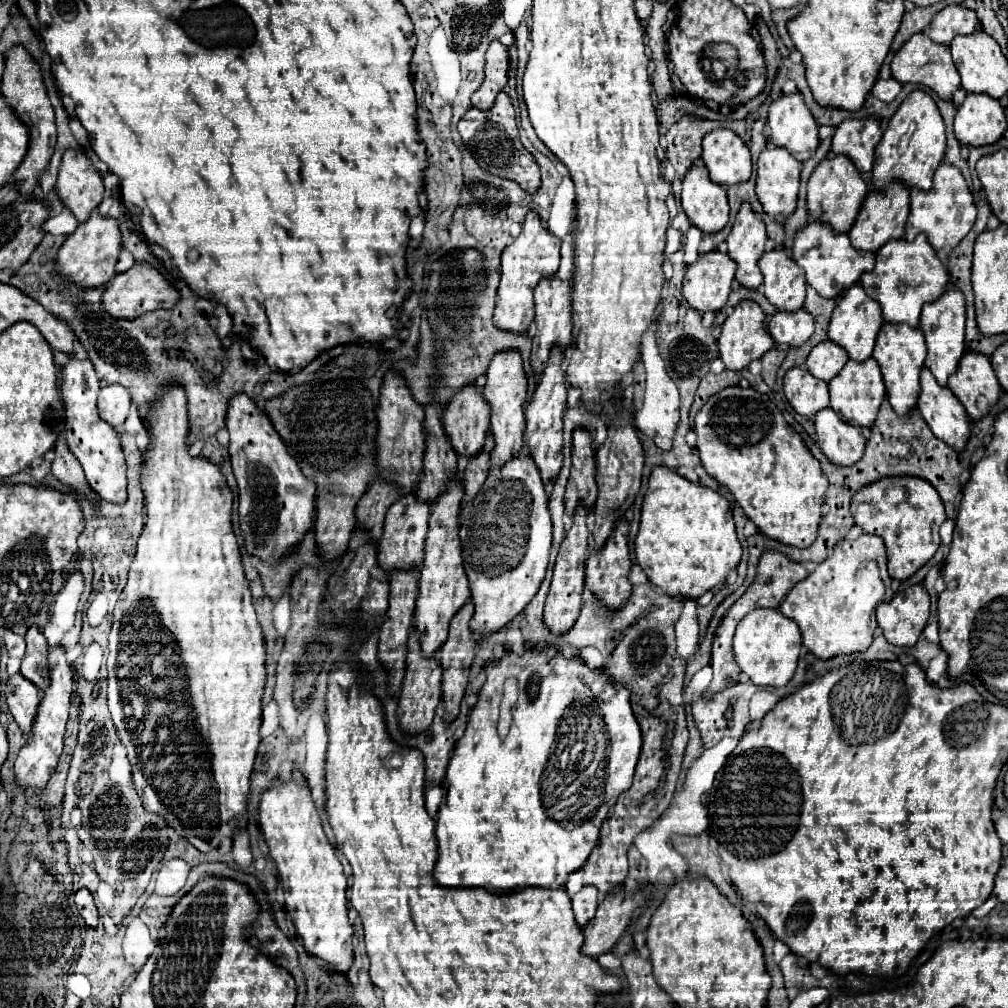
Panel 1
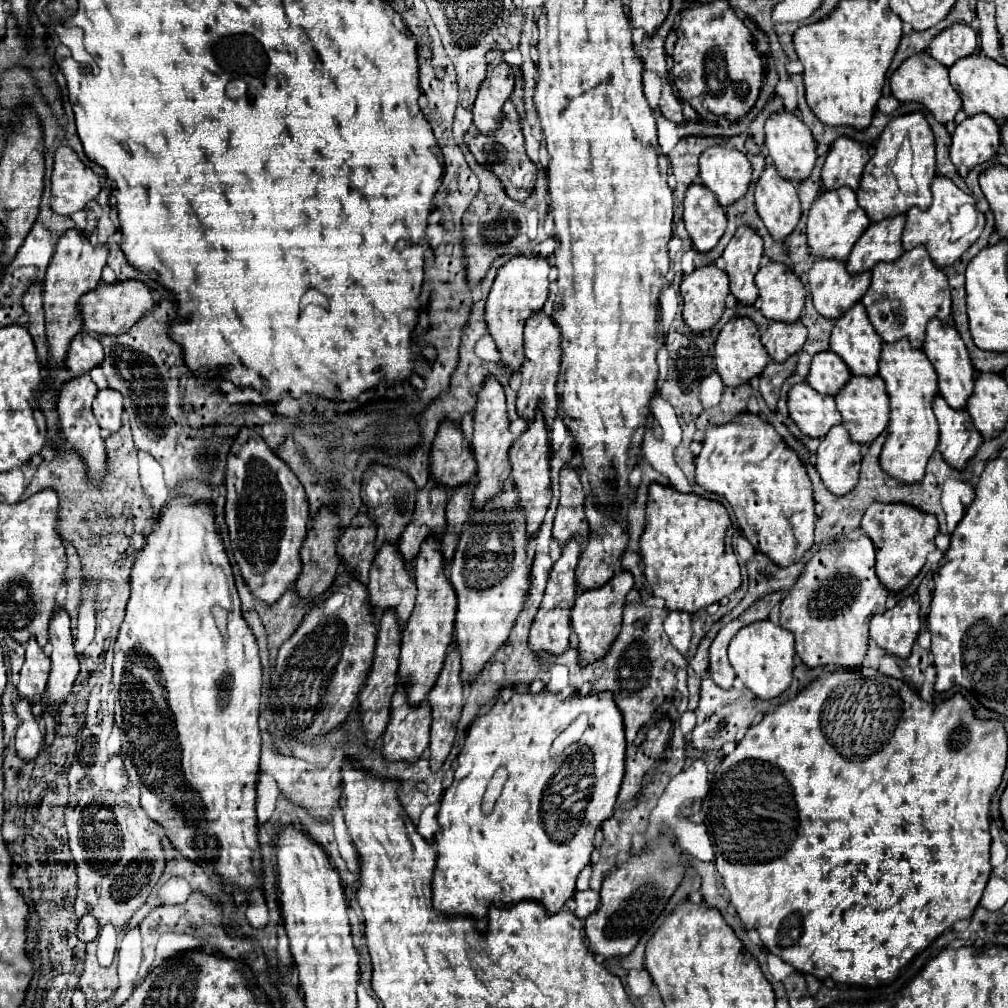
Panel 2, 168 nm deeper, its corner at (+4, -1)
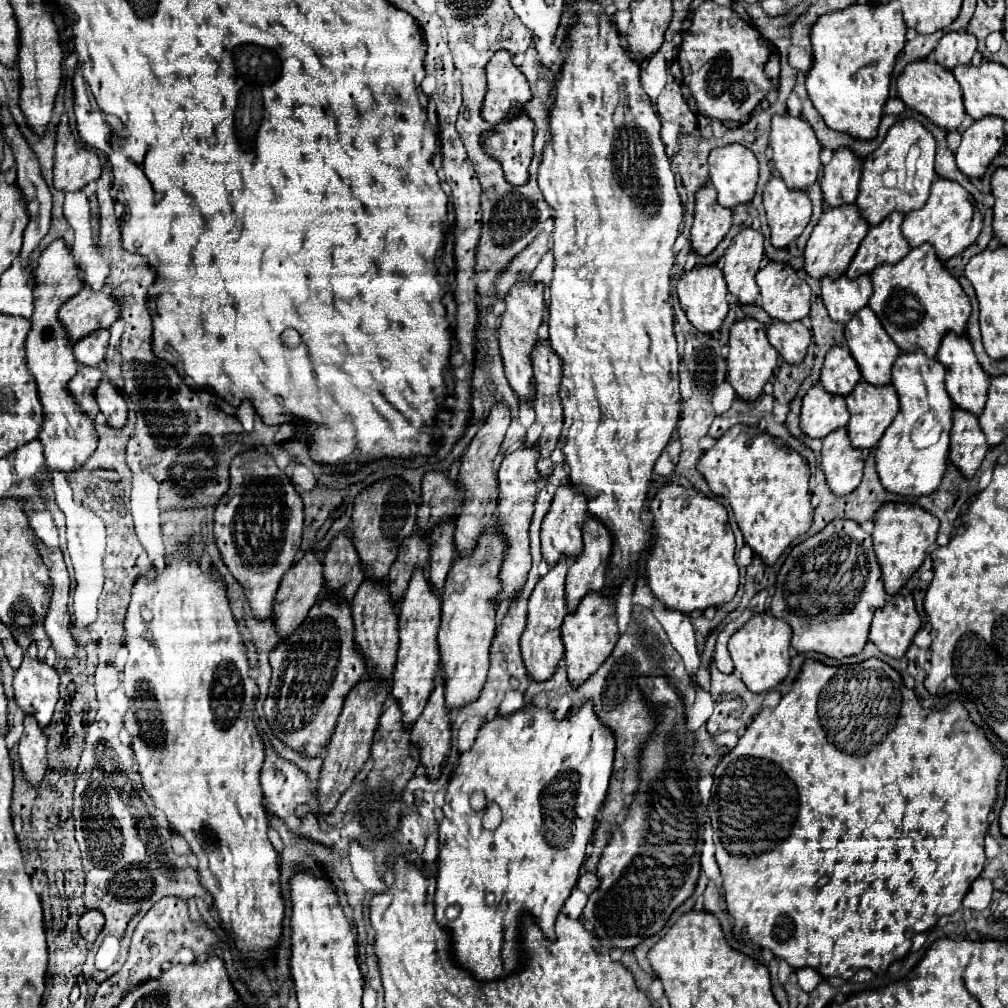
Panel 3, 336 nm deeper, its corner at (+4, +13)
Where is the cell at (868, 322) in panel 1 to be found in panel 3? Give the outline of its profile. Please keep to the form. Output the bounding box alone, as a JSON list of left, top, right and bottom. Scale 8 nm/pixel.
[844,307,900,385]

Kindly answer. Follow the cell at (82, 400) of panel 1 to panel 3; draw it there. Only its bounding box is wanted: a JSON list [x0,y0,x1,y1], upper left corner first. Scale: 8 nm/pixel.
[68,366,103,420]

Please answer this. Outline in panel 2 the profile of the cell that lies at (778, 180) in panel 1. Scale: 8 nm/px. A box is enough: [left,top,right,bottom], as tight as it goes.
[754,165,802,243]

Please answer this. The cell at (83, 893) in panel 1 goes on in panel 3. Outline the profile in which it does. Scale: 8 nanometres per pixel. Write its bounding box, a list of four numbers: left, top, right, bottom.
[78,909,104,943]

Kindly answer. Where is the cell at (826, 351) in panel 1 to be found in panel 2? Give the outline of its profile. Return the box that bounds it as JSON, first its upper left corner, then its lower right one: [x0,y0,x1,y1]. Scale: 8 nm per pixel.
[808,351,852,397]

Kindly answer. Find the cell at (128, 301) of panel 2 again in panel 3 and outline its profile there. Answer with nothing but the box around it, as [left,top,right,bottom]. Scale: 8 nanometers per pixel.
[58,285,122,343]

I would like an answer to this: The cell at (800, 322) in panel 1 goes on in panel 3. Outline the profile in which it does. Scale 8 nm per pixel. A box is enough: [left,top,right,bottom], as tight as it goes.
[766,321,812,365]

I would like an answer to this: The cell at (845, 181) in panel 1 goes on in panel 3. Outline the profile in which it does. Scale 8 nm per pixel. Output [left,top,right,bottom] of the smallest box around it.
[804,203,870,279]

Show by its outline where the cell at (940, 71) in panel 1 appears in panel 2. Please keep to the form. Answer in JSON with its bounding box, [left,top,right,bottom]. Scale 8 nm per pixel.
[890,51,962,123]

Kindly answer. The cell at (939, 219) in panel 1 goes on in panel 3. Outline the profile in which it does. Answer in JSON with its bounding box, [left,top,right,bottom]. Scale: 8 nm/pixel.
[902,177,982,261]

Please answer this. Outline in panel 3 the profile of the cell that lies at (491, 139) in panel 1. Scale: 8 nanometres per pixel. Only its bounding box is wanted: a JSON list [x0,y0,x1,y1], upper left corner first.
[482,109,534,185]

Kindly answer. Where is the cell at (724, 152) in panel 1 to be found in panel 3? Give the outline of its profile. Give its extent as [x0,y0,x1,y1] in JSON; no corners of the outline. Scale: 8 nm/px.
[710,143,758,207]

